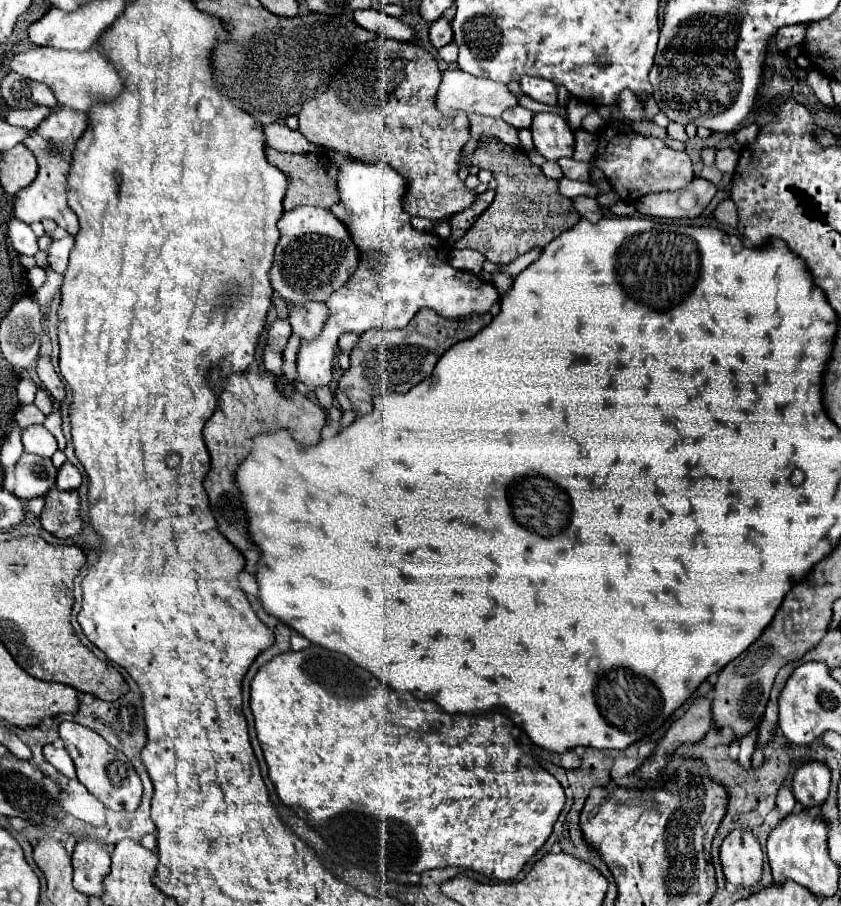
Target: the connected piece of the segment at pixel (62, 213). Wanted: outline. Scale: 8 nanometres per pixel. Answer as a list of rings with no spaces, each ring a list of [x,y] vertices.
[[[56,108],[52,112],[52,116],[48,116],[44,122],[38,124],[36,130],[32,130],[26,138],[24,138],[24,146],[30,148],[30,152],[36,156],[38,160],[38,176],[36,180],[22,188],[16,194],[16,202],[14,202],[14,214],[24,220],[26,224],[44,220],[44,218],[52,218],[60,228],[68,230],[72,236],[78,232],[78,218],[76,214],[70,210],[70,206],[66,204],[66,174],[72,162],[72,150],[76,140],[84,134],[86,130],[86,112],[78,112],[72,108]]]

